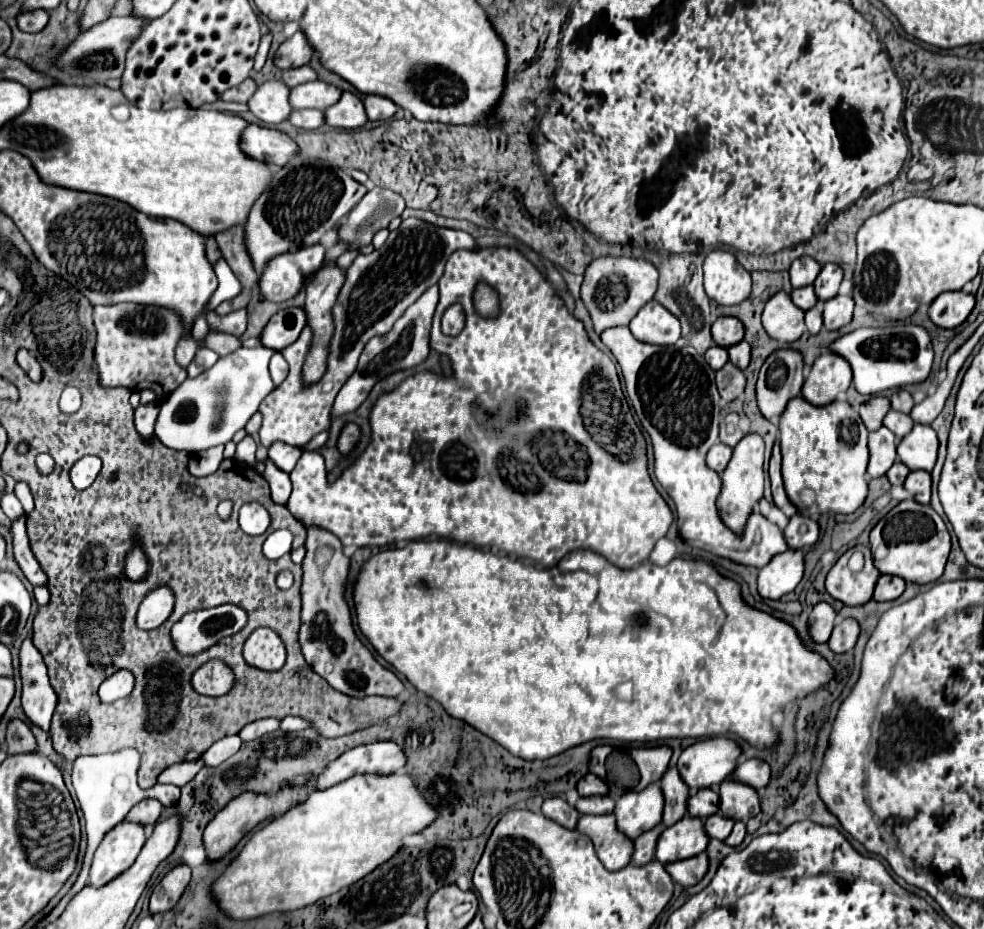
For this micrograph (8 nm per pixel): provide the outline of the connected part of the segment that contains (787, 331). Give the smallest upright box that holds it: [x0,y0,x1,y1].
[763,290,805,344]

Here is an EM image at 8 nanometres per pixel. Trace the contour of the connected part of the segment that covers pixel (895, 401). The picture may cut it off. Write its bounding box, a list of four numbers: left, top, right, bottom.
[891,390,913,414]

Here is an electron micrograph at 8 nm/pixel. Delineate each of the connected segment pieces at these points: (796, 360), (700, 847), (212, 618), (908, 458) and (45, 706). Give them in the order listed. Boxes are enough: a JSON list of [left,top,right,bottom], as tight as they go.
[[757,348,803,420],[655,816,709,864],[171,604,247,656],[897,424,939,470],[19,636,57,730]]

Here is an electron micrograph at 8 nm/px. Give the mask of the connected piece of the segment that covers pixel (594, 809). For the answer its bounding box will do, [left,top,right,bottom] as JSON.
[575,796,615,814]

